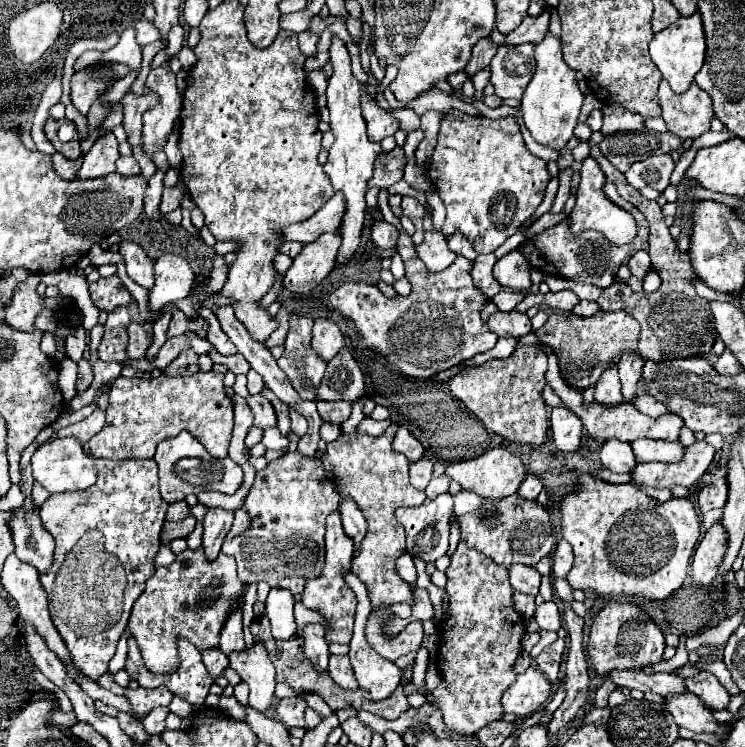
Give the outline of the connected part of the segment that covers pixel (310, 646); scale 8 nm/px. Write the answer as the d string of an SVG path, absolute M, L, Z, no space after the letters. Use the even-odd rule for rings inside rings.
M310 623L302 629L304 635L304 655L312 661L318 671L328 669L328 641L324 639L324 627L318 623Z

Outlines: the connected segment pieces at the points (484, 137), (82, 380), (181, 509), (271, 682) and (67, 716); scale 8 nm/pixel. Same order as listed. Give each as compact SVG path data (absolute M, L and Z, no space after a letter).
M452 109L442 117L438 145L430 159L428 175L436 185L438 195L448 211L442 233L446 237L462 233L474 245L476 253L494 253L496 247L500 247L510 235L514 235L518 227L524 225L532 217L536 207L542 203L546 185L552 179L546 169L546 161L532 155L524 145L520 127L512 117L506 119L470 117L458 109Z
M86 359L78 363L78 379L76 379L76 389L88 389L92 385L92 367Z
M182 500L169 504L166 519L168 519L168 521L182 521L182 519L184 519L184 517L188 517L189 514L190 507L185 500Z
M254 643L252 649L230 655L230 667L250 687L248 707L252 707L258 713L264 713L274 707L274 703L276 703L274 667L272 667L266 651L260 647L260 643Z
M56 707L56 709L50 713L48 723L50 723L50 725L54 725L54 727L72 727L72 725L76 725L76 723L78 723L78 719L76 719L74 711L66 713L66 711L62 711L62 709L58 709L58 707Z

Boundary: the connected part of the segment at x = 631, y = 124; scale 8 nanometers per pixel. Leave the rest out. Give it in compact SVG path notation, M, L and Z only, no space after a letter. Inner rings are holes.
M604 105L602 115L604 115L604 125L600 131L604 135L610 135L614 131L634 131L634 129L644 127L642 115L630 113L628 109L624 109L620 105Z

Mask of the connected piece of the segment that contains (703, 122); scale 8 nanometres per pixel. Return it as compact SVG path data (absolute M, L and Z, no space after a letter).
M662 79L660 81L660 107L662 107L662 119L668 127L668 131L672 131L676 137L680 139L696 139L700 137L704 131L710 129L710 121L714 117L714 109L712 109L712 99L700 91L700 87L696 87L692 83L692 87L684 93L684 95L676 95L670 87L668 87L668 81Z

